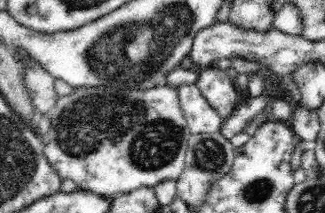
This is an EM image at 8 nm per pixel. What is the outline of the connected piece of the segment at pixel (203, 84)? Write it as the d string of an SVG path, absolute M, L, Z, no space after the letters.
M210 64L206 67L195 69L198 76L195 85L200 89L202 96L216 109L216 112L224 120L233 114L235 106L245 97L232 85L226 71L218 64Z

